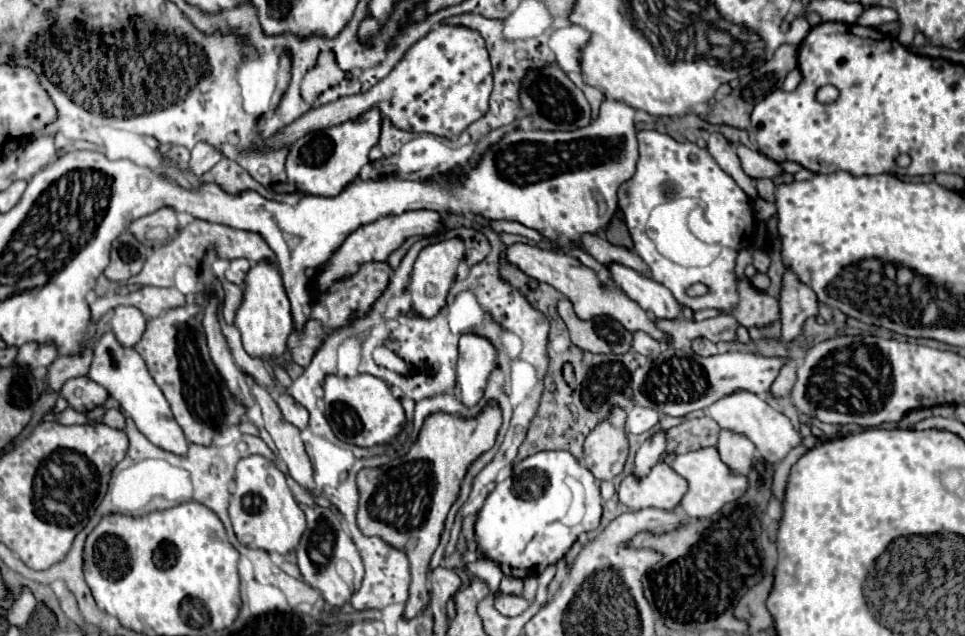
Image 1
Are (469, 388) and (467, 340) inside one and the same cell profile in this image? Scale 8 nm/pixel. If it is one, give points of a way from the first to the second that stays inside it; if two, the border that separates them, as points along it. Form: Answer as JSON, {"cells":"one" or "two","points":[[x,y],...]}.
{"cells":"one","points":[[477,364]]}

